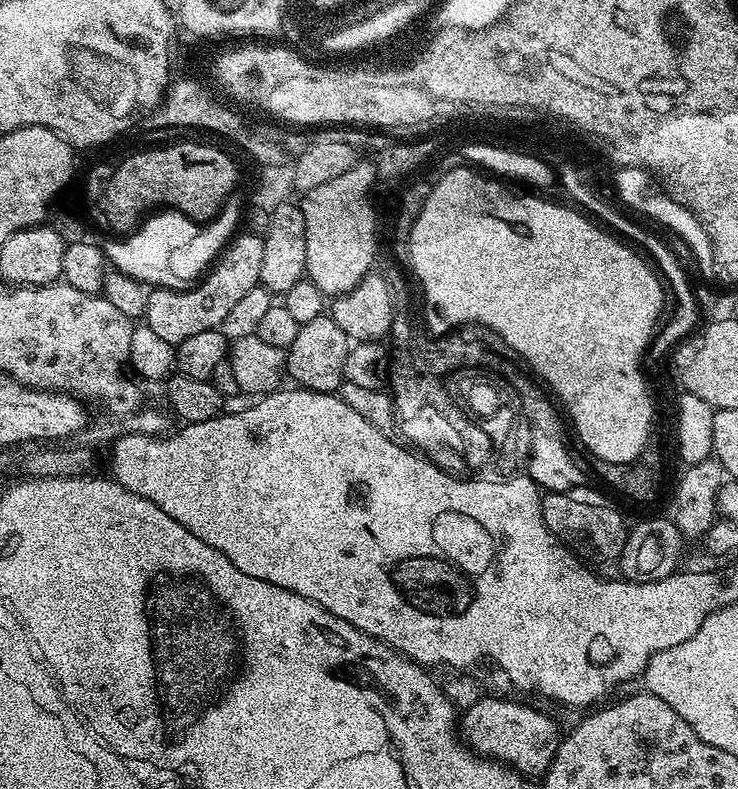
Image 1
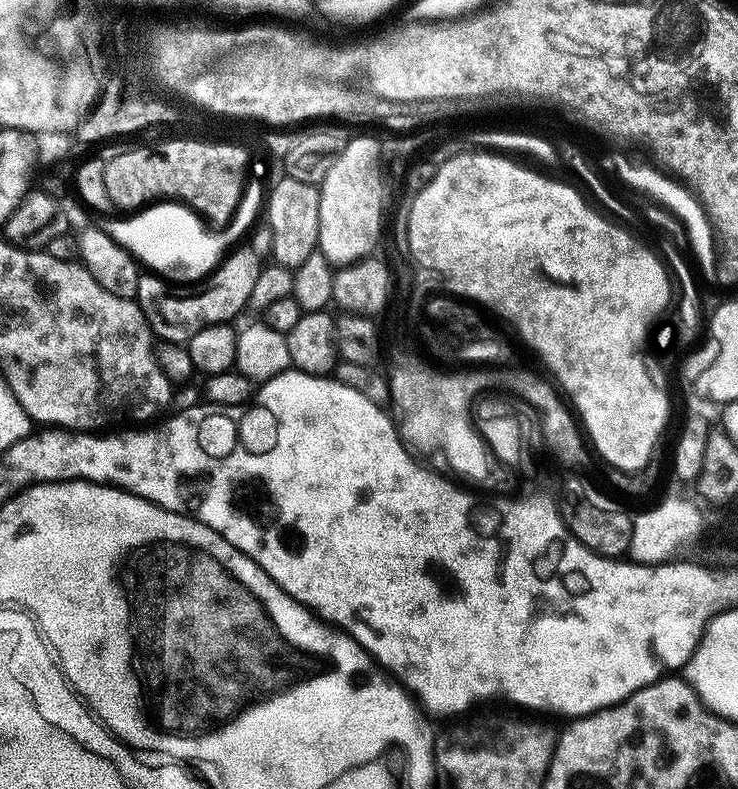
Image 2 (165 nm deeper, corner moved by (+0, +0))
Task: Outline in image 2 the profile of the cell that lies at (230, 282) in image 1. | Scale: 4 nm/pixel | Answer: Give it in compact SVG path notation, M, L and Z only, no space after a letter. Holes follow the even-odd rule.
M242 246L237 252L229 251L224 259L216 265L214 271L207 277L208 288L201 290L197 296L184 296L180 288L171 288L164 279L156 274L141 274L138 278L138 290L134 297L142 314L148 319L153 333L161 341L169 344L184 344L198 330L215 324L227 324L235 321L235 316L243 308L249 307L248 299L254 291L254 282L258 279L262 261L248 246Z

